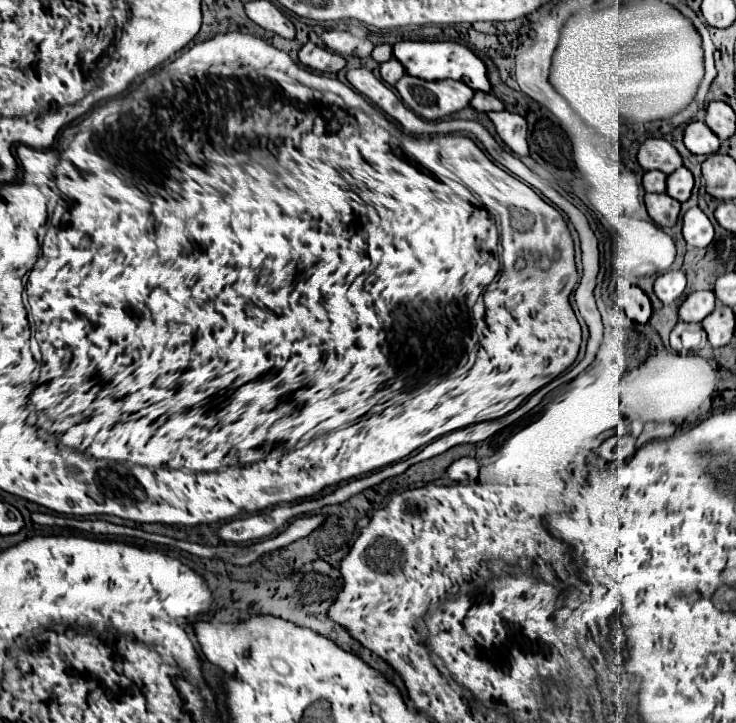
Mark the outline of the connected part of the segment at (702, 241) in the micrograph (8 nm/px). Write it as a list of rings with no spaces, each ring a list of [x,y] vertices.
[[[692,207],[684,213],[682,235],[690,247],[708,247],[714,237],[714,227],[710,219],[700,211],[700,207]]]

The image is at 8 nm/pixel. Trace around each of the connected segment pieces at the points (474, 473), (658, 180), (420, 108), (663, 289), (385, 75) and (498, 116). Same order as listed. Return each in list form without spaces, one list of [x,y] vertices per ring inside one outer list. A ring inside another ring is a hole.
[[[462,457],[462,459],[454,461],[448,467],[446,473],[448,473],[448,477],[452,481],[462,481],[462,483],[476,481],[476,477],[478,477],[478,461],[472,459],[472,457]]]
[[[646,171],[642,185],[648,193],[666,193],[666,175],[662,171]]]
[[[404,75],[394,87],[404,105],[428,121],[436,121],[464,109],[474,95],[468,85],[450,79],[424,81]]]
[[[678,269],[678,271],[666,271],[654,283],[656,297],[662,303],[666,303],[666,305],[670,305],[676,299],[680,299],[682,293],[684,293],[684,289],[686,289],[686,275],[684,275],[682,269]]]
[[[392,57],[390,61],[380,63],[380,77],[382,77],[382,81],[386,81],[388,85],[394,85],[402,75],[404,75],[404,69],[402,69],[402,65],[398,63],[398,59]]]
[[[498,111],[498,113],[488,113],[488,119],[494,123],[498,137],[514,155],[518,157],[528,155],[528,141],[526,141],[528,131],[522,115],[510,111]]]

